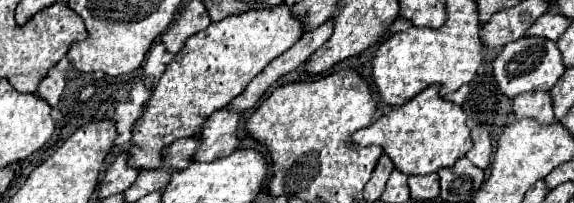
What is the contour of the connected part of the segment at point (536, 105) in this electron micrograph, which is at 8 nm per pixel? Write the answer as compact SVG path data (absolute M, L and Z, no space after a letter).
M530 91L526 95L518 95L514 99L514 113L518 119L532 117L542 123L552 123L554 121L552 97L548 91Z

